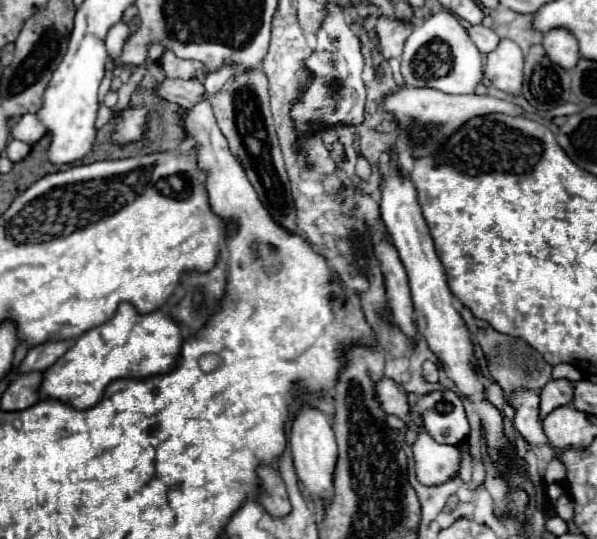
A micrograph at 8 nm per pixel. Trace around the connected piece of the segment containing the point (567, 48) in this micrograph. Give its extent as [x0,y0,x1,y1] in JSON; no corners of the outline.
[543,27,579,69]

